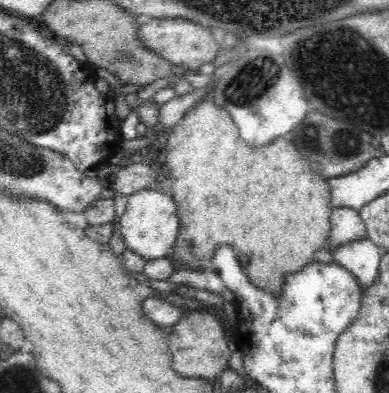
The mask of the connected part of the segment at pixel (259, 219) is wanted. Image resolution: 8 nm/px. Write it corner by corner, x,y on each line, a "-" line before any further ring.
210,92
206,99
191,107
177,124
165,130
167,144
165,146
165,153
162,156
163,166
167,177
173,181
172,197
176,204
177,217
179,217
179,232
169,258
177,268
179,268
180,264
186,264
189,269
211,271
213,270
212,258
215,249
222,244
229,245
240,255
243,263
247,264
247,278
249,281
257,284
259,289
271,291
271,293
277,293
278,295
282,291
282,282
285,275
299,272
305,265
312,263
314,261
313,254
317,250
323,250
323,248
331,250
330,246
328,246
330,241
328,240
330,235
330,214
332,211
330,207
330,188
328,182
323,177
313,172
312,166
301,156
299,150
293,146
293,142
285,140
287,136
274,138
268,145
262,147
250,147
247,145
241,138
237,125
233,123
233,119
229,116
229,112
215,105
213,98
214,96

